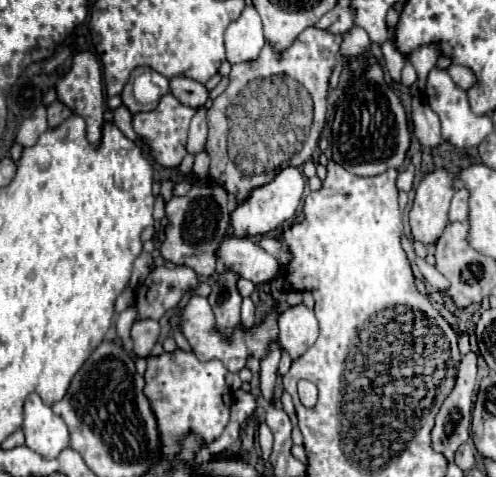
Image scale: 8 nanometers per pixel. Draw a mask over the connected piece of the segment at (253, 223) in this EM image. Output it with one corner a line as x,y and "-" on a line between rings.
286,167
282,169
274,181
270,181
268,185
254,189
252,195
236,207
236,211
232,213
232,235
234,237
250,237
250,235
266,235
268,231
278,229
284,221
292,219
300,201
304,195
304,177
300,173
300,169
296,167

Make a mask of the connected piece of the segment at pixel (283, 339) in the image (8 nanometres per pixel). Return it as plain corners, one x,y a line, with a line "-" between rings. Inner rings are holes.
296,305
286,309
278,317
278,341
292,361
304,355
306,349
316,341
316,337
318,321
308,307

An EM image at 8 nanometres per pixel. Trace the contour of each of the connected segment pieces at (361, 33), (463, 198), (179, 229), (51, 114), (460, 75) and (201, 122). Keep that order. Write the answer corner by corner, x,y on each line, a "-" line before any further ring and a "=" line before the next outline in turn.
352,27
350,31
346,31
342,35
342,43
340,43
340,55
346,59
358,59
360,55
364,55
370,47
370,37
364,29
360,27
=
460,189
454,193
448,217
450,221
468,221
468,191
466,189
=
214,179
210,181
214,183
214,187
204,187
202,183
196,183
184,197
172,197
166,203
166,215
170,223
166,227
166,241
160,247
166,261
192,267
200,277
210,277
214,273
218,263
216,249
226,235
226,227
230,225
230,195
=
54,101
50,107
48,107
48,127
54,129
58,125
62,125
68,117
72,115
72,111
64,105
60,105
60,101
=
450,65
450,67
448,67
448,75
452,77
452,81
454,81
460,89
470,89
470,87
476,83
474,73
472,73
468,67
462,67
462,65
=
198,109
196,115
190,121
190,133
188,133
188,143
186,149
192,155
198,155
204,149
206,143
206,135
208,135
208,127
206,127
206,109

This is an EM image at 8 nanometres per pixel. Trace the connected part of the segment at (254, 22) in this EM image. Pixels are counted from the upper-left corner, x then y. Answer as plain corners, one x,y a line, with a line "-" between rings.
246,5
240,19
236,19
232,25
228,25
224,33
224,45
226,45
226,59
234,63
246,63
254,61
262,47
264,47
264,35
262,35
262,21
252,5

